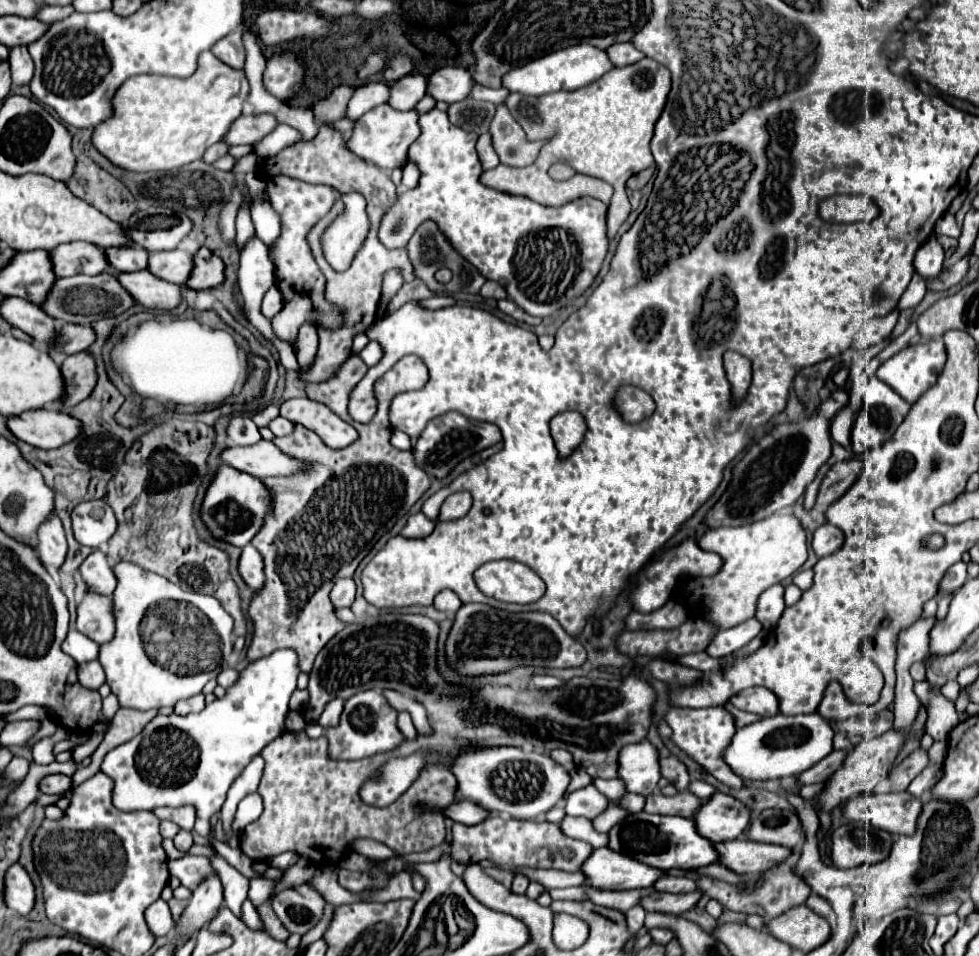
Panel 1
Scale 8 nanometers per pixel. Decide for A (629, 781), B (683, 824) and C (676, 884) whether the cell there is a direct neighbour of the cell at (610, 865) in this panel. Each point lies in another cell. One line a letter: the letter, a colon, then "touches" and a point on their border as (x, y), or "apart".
A: apart
B: touches (635, 858)
C: touches (657, 879)

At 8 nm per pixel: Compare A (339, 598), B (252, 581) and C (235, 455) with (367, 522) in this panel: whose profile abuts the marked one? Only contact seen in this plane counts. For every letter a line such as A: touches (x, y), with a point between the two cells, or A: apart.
A: touches (331, 589)
B: touches (262, 563)
C: touches (289, 456)

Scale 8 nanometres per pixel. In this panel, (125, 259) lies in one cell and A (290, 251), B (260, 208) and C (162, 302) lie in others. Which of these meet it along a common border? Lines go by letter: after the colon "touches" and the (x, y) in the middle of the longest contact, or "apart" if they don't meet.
A: apart
B: apart
C: touches (126, 272)

